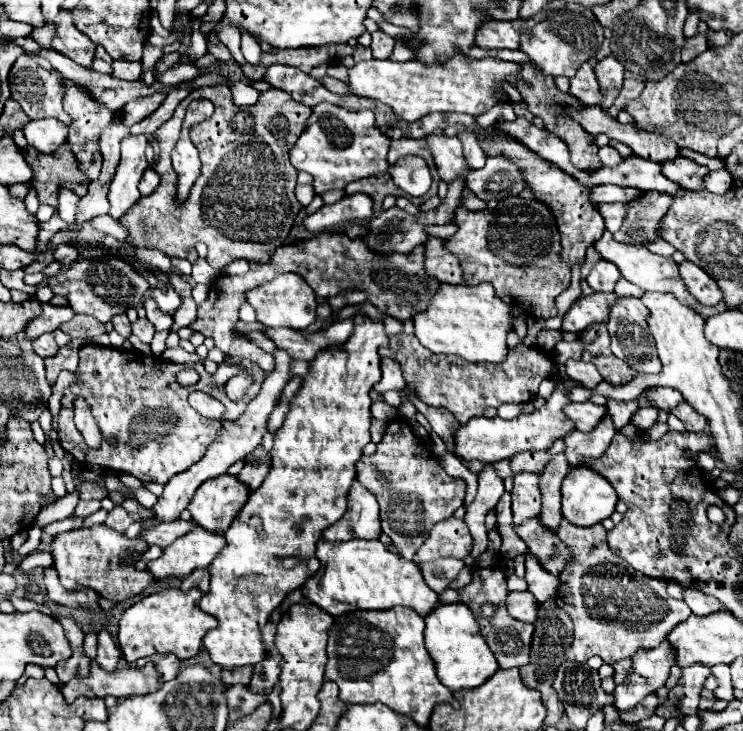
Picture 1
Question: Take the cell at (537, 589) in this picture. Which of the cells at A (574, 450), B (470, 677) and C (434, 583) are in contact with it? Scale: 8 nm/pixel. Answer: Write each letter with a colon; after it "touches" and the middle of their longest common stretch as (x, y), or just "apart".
A: apart
B: apart
C: apart

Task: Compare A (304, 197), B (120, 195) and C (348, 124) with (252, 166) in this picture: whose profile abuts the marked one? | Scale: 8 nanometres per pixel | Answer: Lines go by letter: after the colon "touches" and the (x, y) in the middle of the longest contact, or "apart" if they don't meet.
A: touches (297, 199)
B: touches (130, 208)
C: touches (296, 140)

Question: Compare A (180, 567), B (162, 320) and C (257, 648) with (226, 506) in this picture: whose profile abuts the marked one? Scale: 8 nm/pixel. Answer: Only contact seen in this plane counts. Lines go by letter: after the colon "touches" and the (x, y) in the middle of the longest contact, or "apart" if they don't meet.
A: touches (210, 530)
B: apart
C: touches (236, 512)

